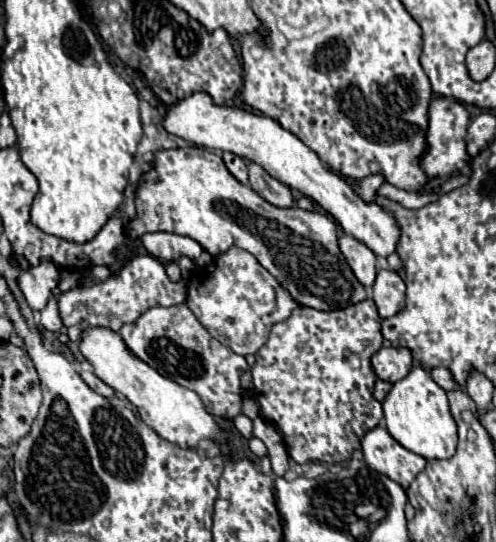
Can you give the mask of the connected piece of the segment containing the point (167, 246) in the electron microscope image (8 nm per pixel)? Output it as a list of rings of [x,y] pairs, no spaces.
[[[169,232],[143,234],[143,246],[151,256],[163,262],[177,262],[181,256],[197,260],[203,254],[203,248],[193,238]]]

